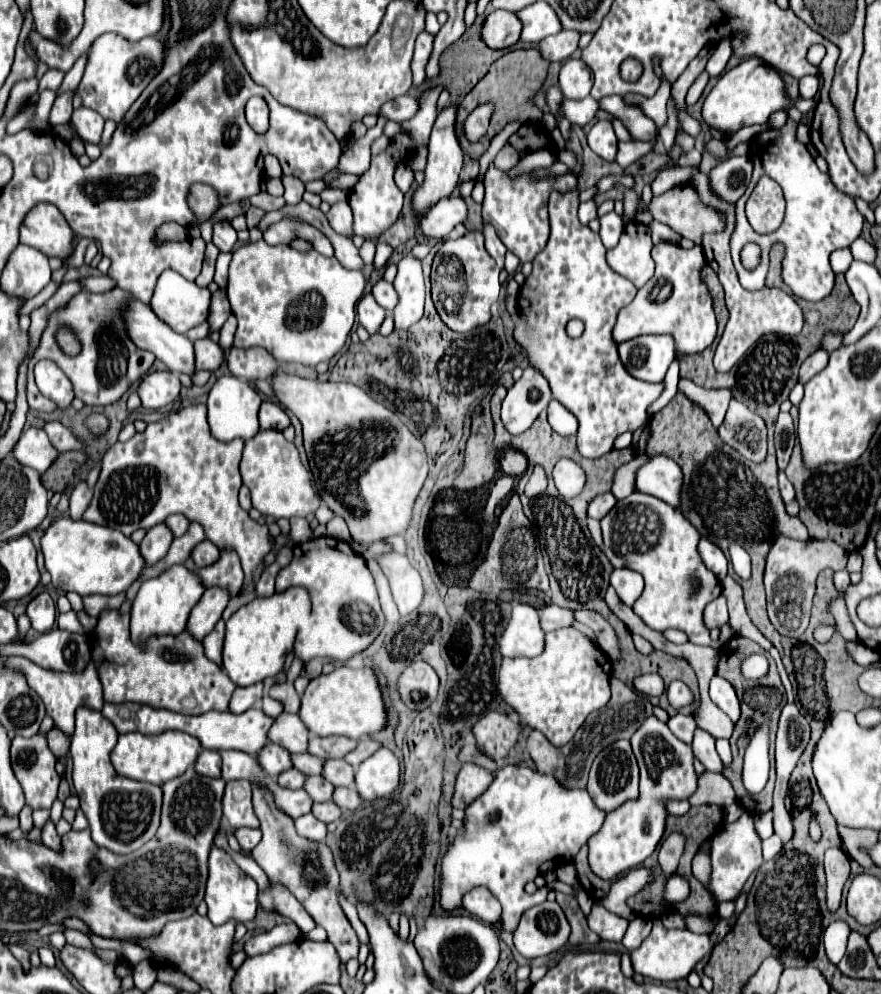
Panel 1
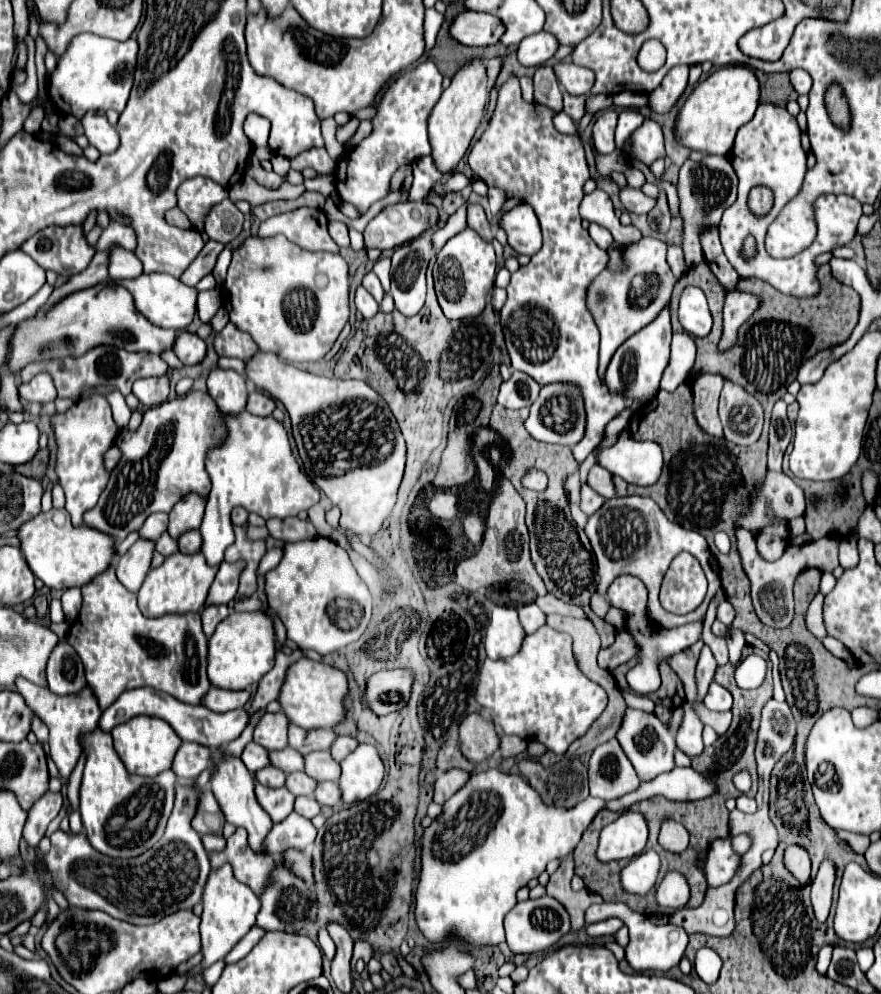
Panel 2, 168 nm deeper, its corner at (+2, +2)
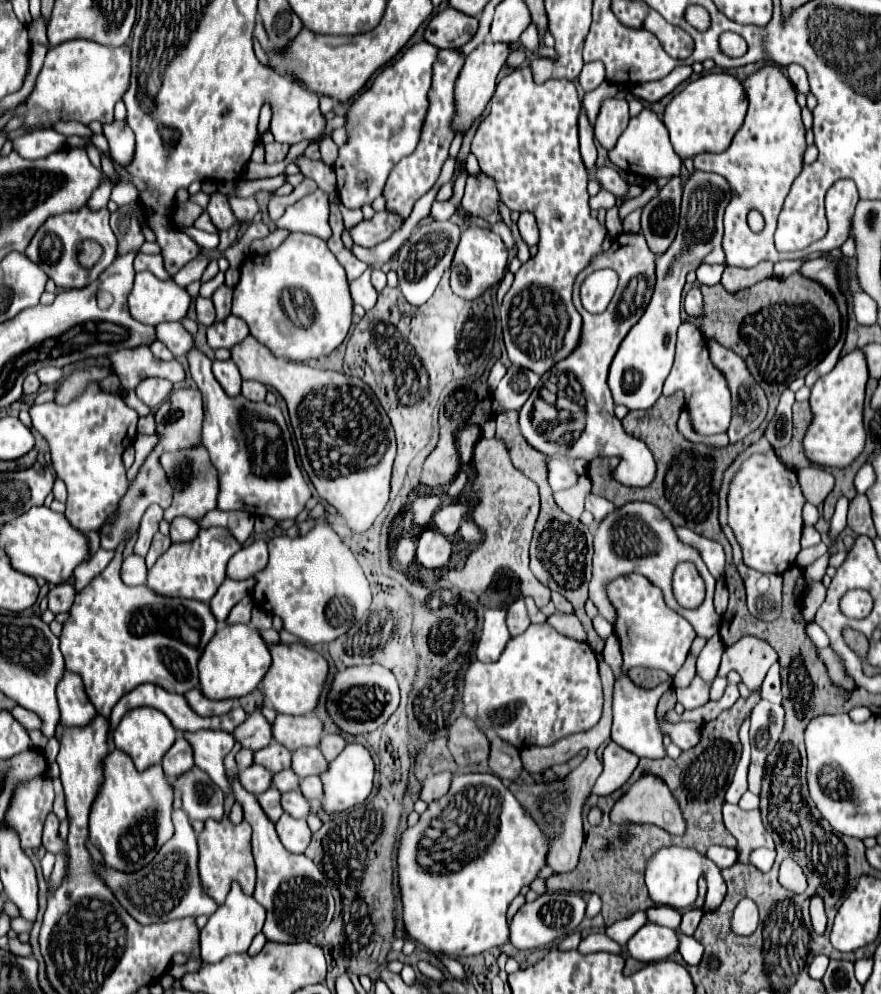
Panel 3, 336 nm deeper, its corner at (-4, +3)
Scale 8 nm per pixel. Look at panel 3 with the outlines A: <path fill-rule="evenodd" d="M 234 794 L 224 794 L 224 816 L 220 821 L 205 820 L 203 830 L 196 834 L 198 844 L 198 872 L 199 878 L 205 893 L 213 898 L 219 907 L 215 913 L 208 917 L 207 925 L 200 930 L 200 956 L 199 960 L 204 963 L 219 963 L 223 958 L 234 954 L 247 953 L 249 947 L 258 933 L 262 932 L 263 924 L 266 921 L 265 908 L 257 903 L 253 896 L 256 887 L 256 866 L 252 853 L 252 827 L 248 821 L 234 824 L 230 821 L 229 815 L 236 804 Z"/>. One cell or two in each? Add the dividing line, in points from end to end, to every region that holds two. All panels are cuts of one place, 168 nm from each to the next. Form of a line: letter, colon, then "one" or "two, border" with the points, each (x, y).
A: two, border (251, 896), (246, 894), (235, 881), (230, 886), (222, 903), (218, 906)

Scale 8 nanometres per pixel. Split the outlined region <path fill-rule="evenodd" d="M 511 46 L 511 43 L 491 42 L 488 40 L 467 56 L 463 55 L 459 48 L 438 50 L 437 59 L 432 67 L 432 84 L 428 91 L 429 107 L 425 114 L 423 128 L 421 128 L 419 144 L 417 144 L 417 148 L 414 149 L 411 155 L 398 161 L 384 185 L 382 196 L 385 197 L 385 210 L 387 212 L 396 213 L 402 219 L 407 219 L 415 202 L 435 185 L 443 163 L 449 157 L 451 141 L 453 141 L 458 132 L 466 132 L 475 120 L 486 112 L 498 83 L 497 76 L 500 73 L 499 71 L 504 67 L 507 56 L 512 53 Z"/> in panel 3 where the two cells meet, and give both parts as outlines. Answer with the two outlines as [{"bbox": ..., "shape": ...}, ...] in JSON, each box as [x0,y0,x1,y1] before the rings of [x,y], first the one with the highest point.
[{"bbox":[452,40,512,134],"shape":[[[488,40],[466,56],[465,64],[461,72],[459,72],[454,92],[456,115],[453,118],[452,126],[456,134],[458,132],[466,132],[475,120],[486,112],[498,83],[497,76],[500,73],[499,71],[504,67],[507,56],[512,53],[511,46],[511,43],[491,42]]]},{"bbox":[382,48,466,219],"shape":[[[459,48],[438,50],[437,59],[432,67],[432,84],[428,91],[429,107],[425,114],[424,125],[417,148],[411,155],[401,158],[393,167],[384,185],[382,196],[385,197],[385,210],[396,213],[402,219],[407,219],[413,205],[435,185],[440,175],[443,163],[449,157],[451,141],[456,133],[452,126],[456,115],[455,89],[459,72],[463,69],[466,56]]]}]

